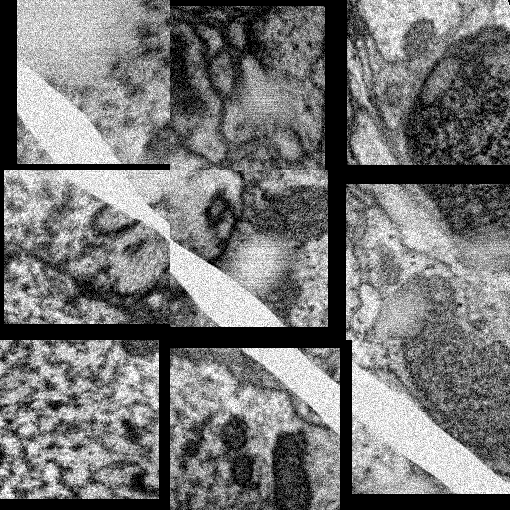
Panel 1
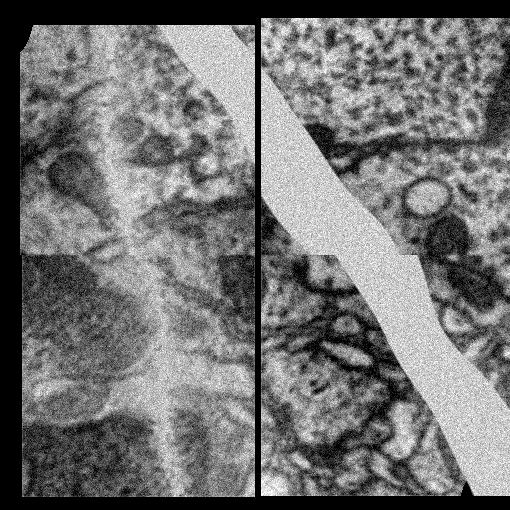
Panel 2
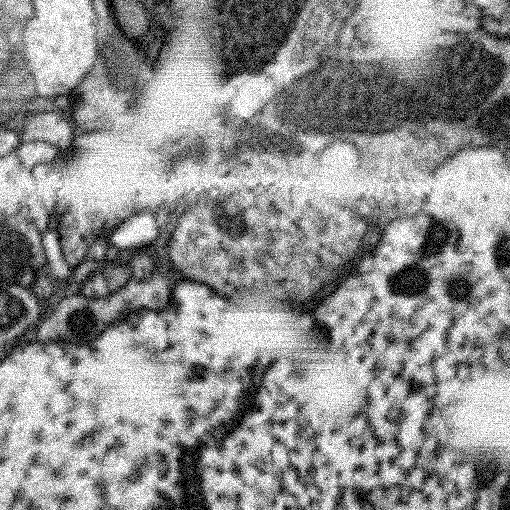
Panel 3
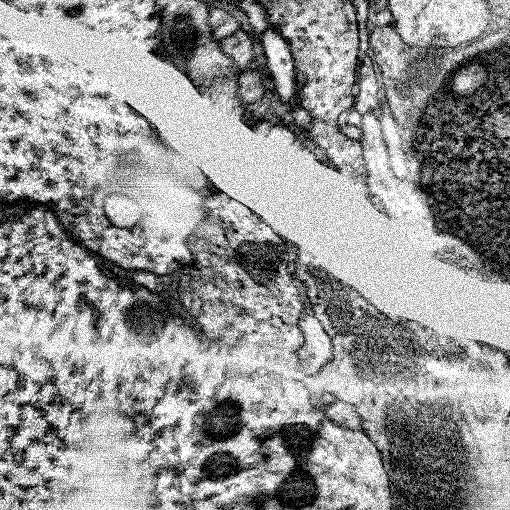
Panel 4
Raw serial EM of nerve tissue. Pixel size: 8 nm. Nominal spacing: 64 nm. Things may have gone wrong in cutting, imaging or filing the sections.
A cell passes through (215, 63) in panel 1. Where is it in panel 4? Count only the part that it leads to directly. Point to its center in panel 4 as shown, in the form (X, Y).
(239, 44)

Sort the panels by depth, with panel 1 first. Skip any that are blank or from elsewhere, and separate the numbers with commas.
1, 2, 4, 3

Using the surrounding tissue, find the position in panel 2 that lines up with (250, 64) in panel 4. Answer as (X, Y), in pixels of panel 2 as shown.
(362, 331)

